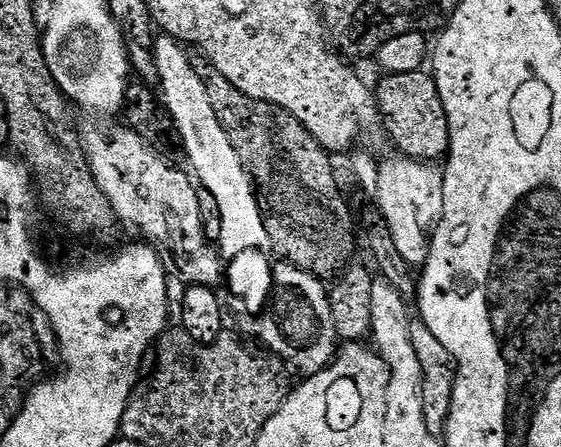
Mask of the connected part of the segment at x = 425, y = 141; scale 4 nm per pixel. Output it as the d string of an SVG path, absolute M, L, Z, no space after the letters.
M420 69L396 75L384 74L377 87L377 115L387 126L398 150L408 159L439 161L451 150L449 125L445 117L445 105L441 105L441 93L437 93L434 74Z

